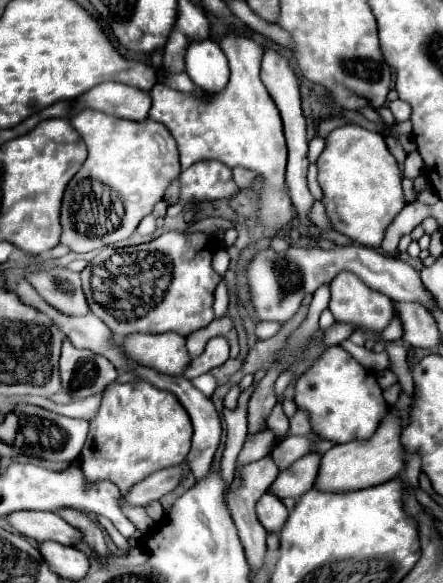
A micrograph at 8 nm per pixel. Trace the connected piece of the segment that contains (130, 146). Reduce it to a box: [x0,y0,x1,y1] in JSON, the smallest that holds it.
[61,109,181,253]

